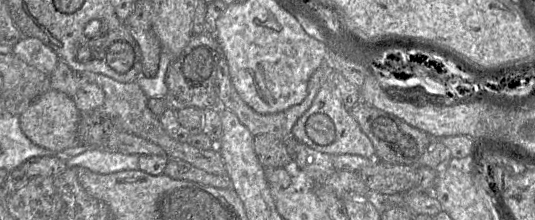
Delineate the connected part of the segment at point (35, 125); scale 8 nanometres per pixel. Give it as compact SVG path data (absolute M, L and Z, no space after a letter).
M50 89L35 101L19 116L20 128L35 145L54 152L63 151L77 142L77 130L81 112L73 99L68 95Z

